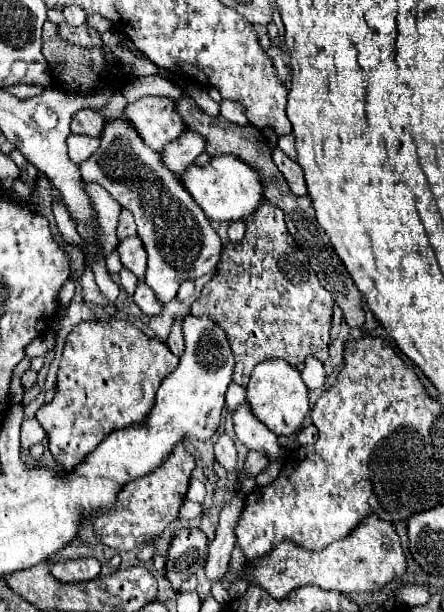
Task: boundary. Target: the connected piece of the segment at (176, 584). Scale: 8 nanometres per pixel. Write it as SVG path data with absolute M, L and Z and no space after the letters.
M187 528L183 532L179 532L171 544L169 544L169 550L167 550L167 558L165 558L165 578L171 582L171 588L175 592L179 592L181 584L197 572L199 566L205 564L205 558L207 558L207 538L205 534L199 530L199 528Z

